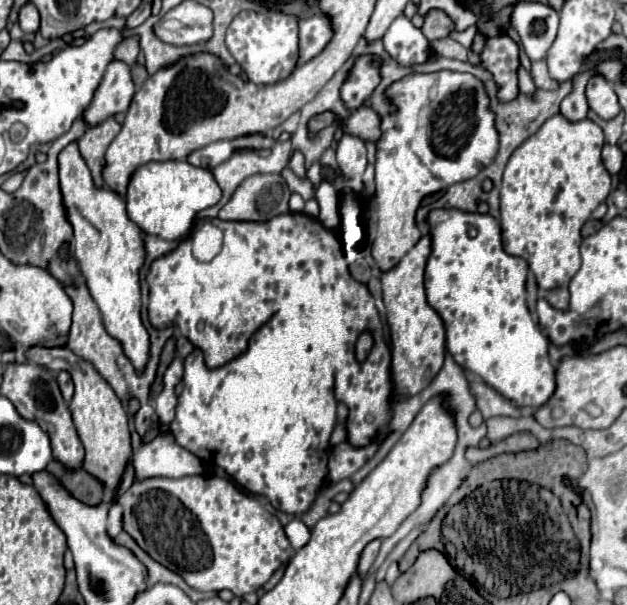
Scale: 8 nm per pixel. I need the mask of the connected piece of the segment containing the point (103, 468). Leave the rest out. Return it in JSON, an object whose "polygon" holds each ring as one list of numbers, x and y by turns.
{"polygon":[[35,345,25,351,27,361,39,363,51,369,61,369,73,375,75,383,75,395,71,399,71,415,73,423,77,427,79,439,85,447,85,459,83,469,91,473,95,479,103,483,105,489,115,491,123,479,125,467,131,457,131,433,129,433,129,417,125,407,121,405,119,397,113,393,113,389,107,385,107,381,83,359,73,355,67,347,43,347]]}

